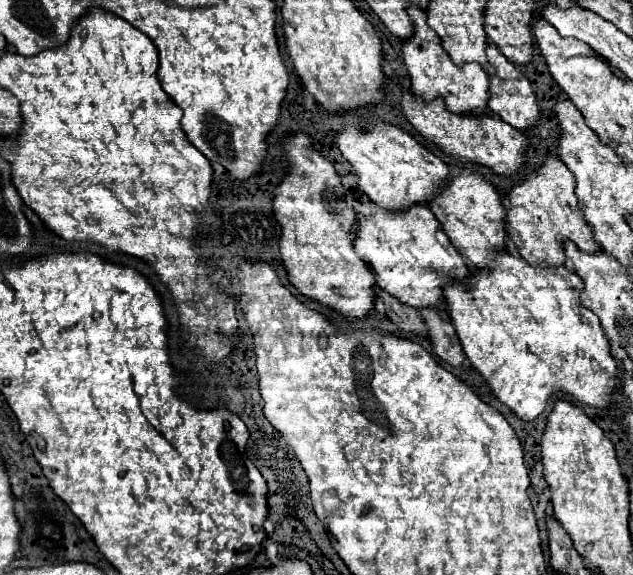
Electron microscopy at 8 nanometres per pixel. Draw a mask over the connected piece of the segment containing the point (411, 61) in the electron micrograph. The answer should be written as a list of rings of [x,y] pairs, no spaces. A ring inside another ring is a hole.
[[[410,6],[408,14],[414,20],[416,34],[410,40],[406,40],[402,48],[404,48],[404,64],[412,80],[412,92],[424,102],[430,102],[434,98],[444,98],[446,108],[452,114],[472,114],[472,116],[488,114],[490,112],[488,110],[488,74],[478,64],[466,64],[458,68],[440,46],[438,34],[426,24],[426,12],[416,6]]]

